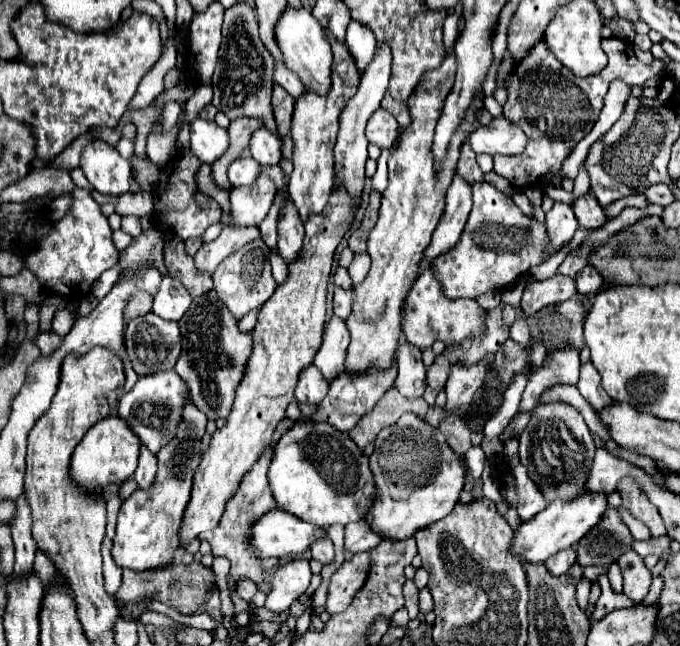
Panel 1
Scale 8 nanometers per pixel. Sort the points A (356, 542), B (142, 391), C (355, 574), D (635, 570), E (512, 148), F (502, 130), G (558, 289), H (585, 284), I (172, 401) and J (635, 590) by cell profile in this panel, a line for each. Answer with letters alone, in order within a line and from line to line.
A
B I
C
D J
E F
G
H

